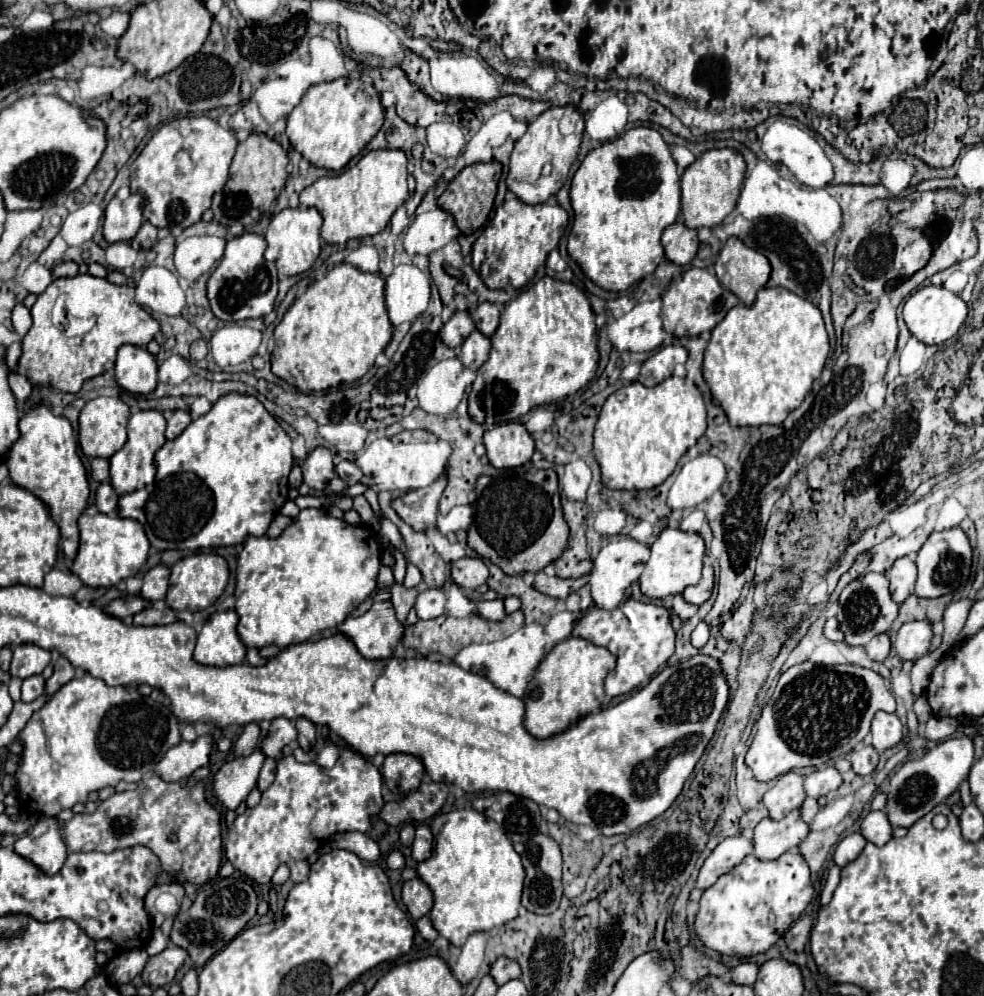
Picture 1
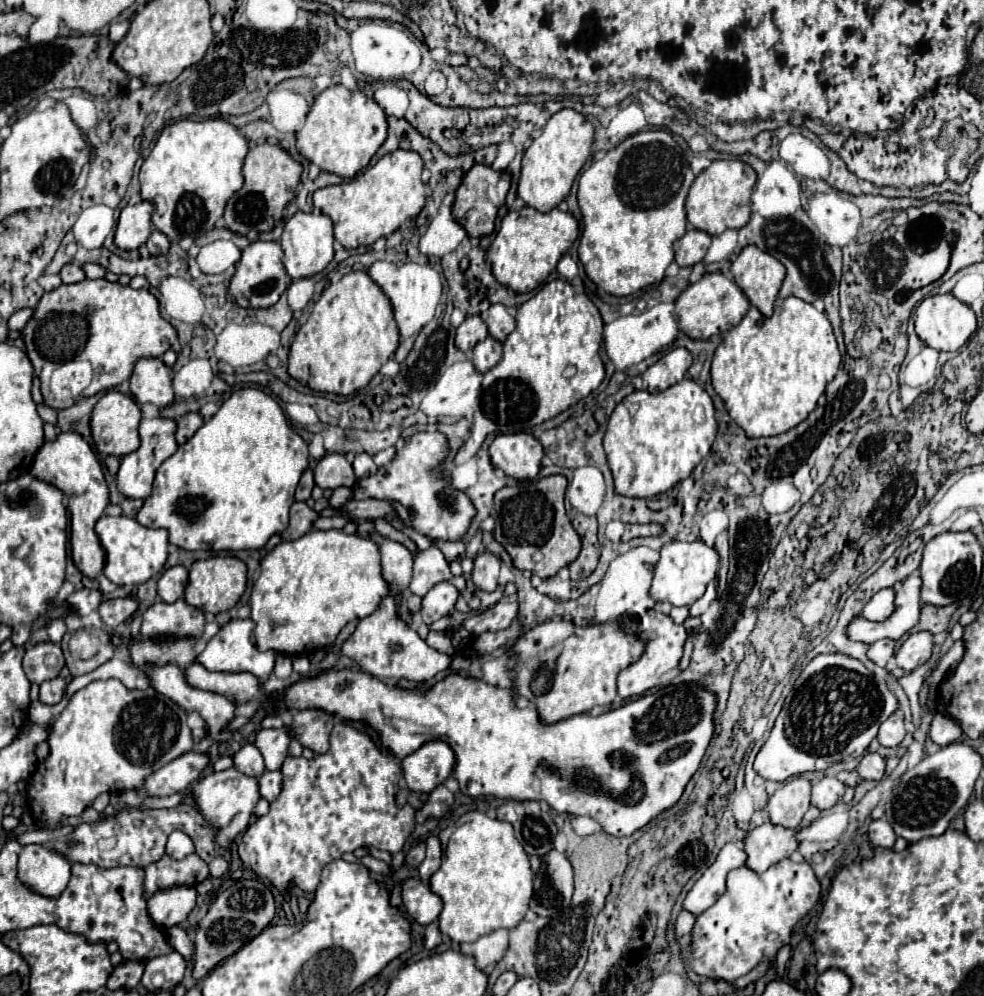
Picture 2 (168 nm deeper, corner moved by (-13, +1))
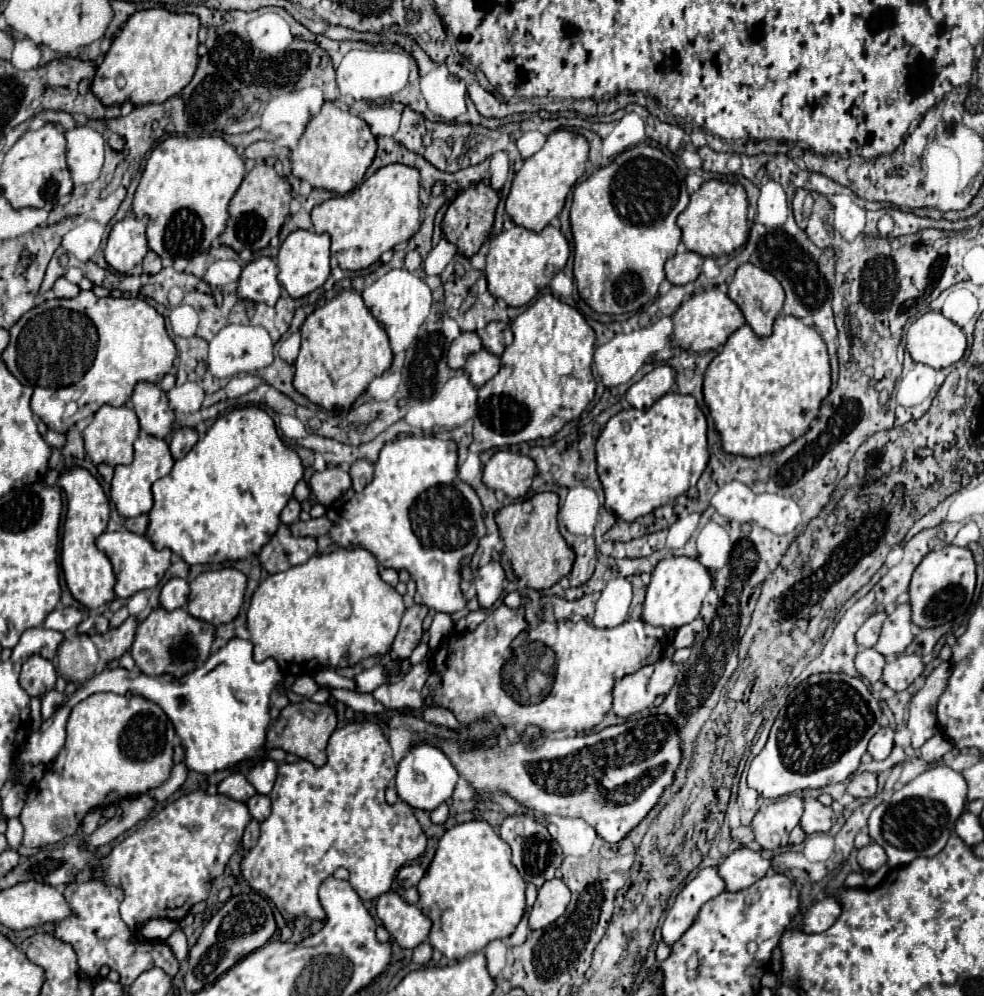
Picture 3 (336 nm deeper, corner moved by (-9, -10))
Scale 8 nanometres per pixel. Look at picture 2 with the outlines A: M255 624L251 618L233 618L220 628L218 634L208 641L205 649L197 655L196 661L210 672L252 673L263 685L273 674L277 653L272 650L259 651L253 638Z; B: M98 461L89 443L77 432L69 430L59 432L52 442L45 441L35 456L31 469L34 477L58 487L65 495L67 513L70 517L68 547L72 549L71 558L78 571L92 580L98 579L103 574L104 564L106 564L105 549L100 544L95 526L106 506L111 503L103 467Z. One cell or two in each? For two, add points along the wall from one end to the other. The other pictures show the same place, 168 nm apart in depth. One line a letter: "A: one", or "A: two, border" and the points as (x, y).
A: one
B: one

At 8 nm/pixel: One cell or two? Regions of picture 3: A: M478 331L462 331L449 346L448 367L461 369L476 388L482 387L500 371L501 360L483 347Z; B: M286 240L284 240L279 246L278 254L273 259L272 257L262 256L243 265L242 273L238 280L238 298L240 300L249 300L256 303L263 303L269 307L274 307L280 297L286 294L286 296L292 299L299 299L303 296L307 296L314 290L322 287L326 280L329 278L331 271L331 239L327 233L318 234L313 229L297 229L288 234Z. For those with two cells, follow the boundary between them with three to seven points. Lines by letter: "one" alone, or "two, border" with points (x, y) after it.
A: two, border (482, 348), (475, 351), (463, 363), (462, 369)
B: two, border (274, 258), (277, 268), (276, 278), (283, 291)

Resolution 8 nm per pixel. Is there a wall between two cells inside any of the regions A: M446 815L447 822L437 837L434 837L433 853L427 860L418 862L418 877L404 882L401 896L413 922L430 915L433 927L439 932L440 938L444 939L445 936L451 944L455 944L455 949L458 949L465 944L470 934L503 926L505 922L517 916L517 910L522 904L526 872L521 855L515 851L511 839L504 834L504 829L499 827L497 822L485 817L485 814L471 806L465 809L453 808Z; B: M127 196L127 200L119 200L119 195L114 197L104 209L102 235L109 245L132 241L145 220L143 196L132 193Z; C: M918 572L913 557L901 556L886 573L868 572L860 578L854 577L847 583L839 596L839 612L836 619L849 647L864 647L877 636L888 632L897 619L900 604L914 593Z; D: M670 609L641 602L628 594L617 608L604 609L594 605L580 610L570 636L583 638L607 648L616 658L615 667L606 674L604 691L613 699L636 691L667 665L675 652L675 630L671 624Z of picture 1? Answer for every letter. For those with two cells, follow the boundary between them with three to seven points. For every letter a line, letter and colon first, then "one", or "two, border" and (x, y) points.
A: two, border (418, 876), (432, 893), (433, 903), (430, 908), (430, 914)
B: one
C: two, border (886, 573), (889, 582), (888, 590), (892, 598), (899, 605)
D: one

